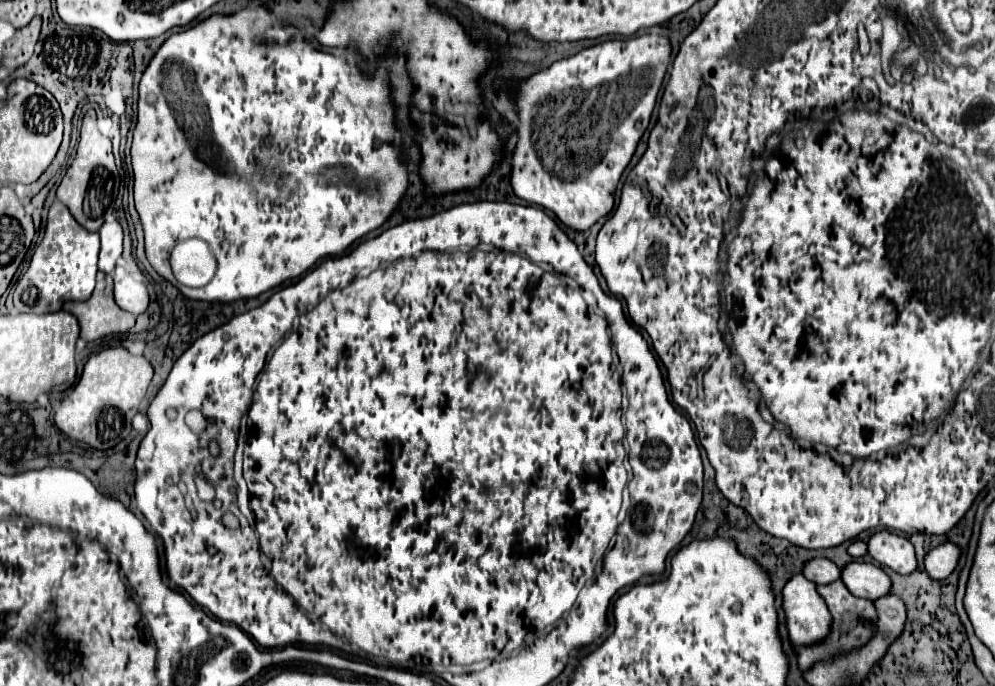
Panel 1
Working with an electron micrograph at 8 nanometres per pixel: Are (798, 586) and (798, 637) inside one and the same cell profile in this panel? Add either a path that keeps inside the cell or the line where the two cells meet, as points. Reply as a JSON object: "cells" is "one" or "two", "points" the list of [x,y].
{"cells":"one","points":[[811,635]]}

